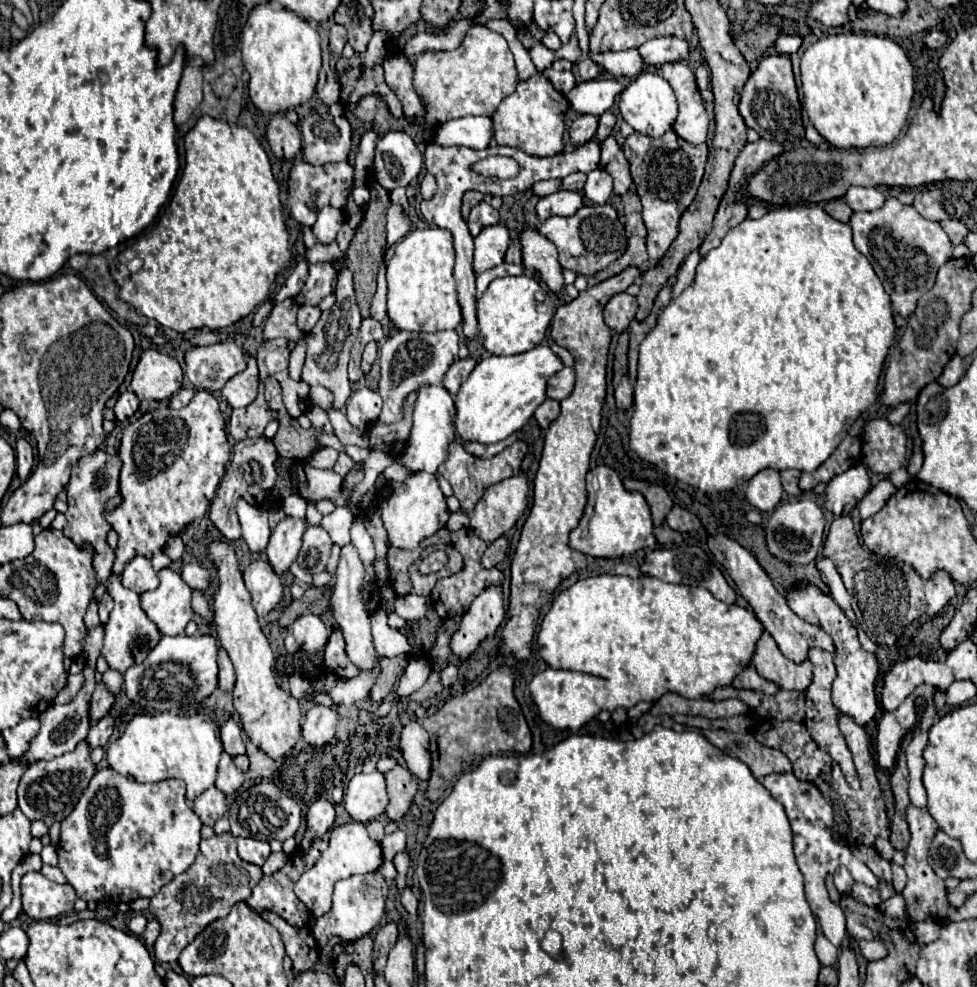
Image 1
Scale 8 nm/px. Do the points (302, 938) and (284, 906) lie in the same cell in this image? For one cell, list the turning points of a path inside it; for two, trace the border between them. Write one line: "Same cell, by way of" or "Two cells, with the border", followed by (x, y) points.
Two cells, with the border (260, 913), (264, 911), (275, 912), (275, 914), (281, 916), (291, 926), (296, 926), (297, 928), (311, 927)

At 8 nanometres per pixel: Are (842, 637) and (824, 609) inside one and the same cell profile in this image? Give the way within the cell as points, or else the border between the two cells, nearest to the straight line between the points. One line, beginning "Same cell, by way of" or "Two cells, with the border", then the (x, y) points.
Same cell, by way of (840, 636)

